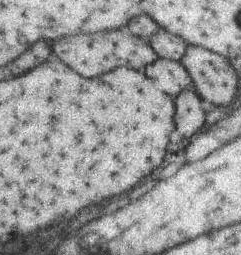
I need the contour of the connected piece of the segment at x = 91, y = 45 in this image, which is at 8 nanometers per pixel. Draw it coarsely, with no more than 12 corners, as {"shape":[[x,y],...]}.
{"shape":[[126,27],[56,39],[52,51],[82,77],[158,59]]}

